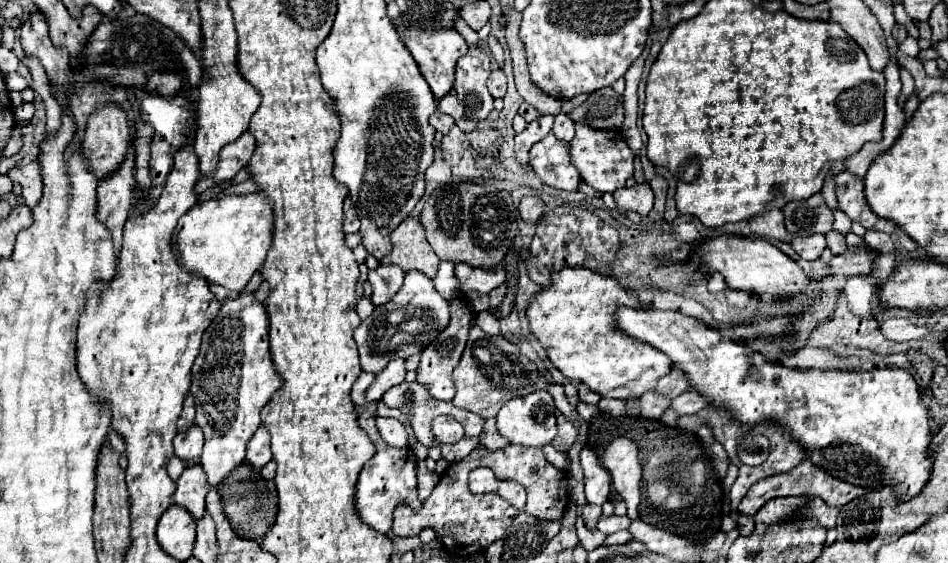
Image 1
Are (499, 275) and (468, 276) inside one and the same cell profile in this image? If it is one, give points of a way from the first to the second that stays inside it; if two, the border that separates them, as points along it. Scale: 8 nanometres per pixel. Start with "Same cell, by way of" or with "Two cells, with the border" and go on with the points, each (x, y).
Same cell, by way of (485, 279)

